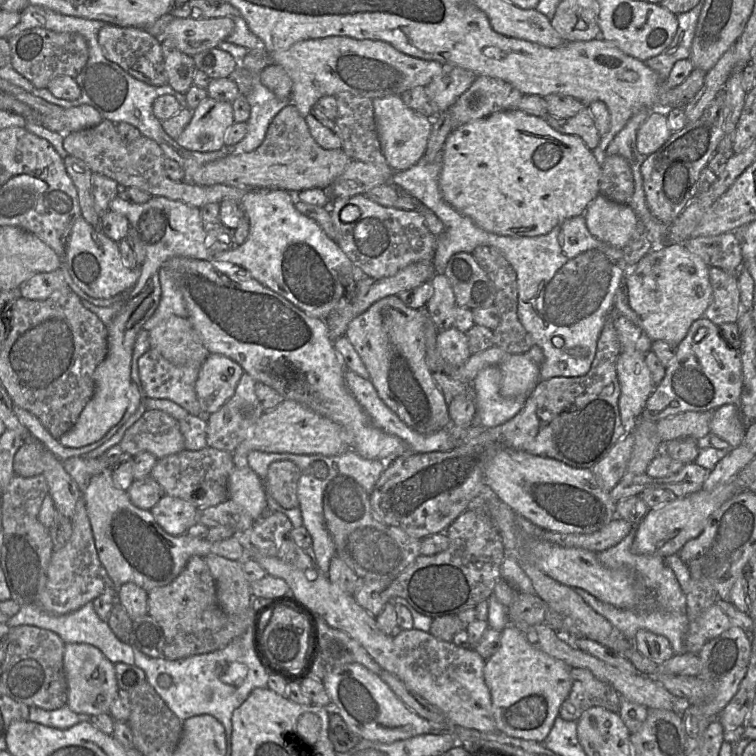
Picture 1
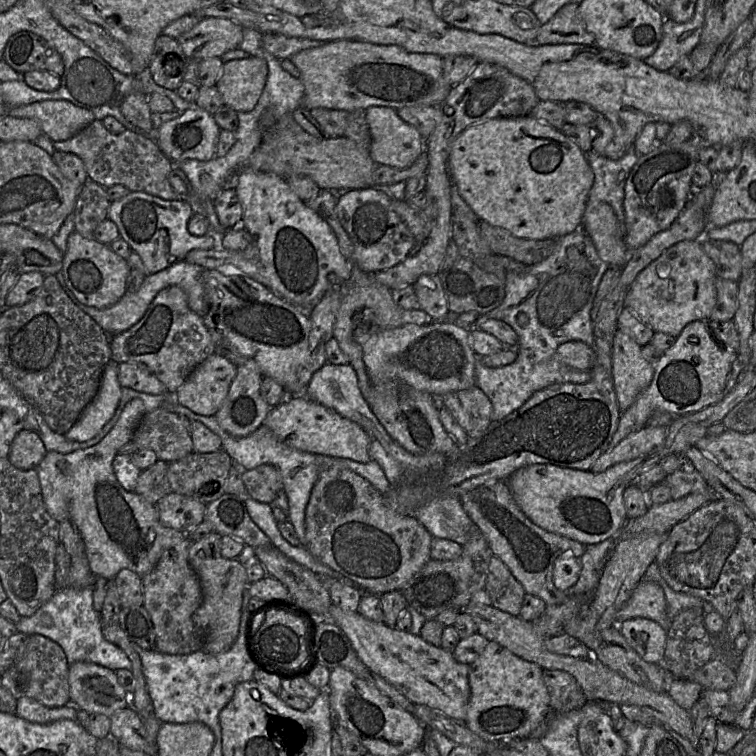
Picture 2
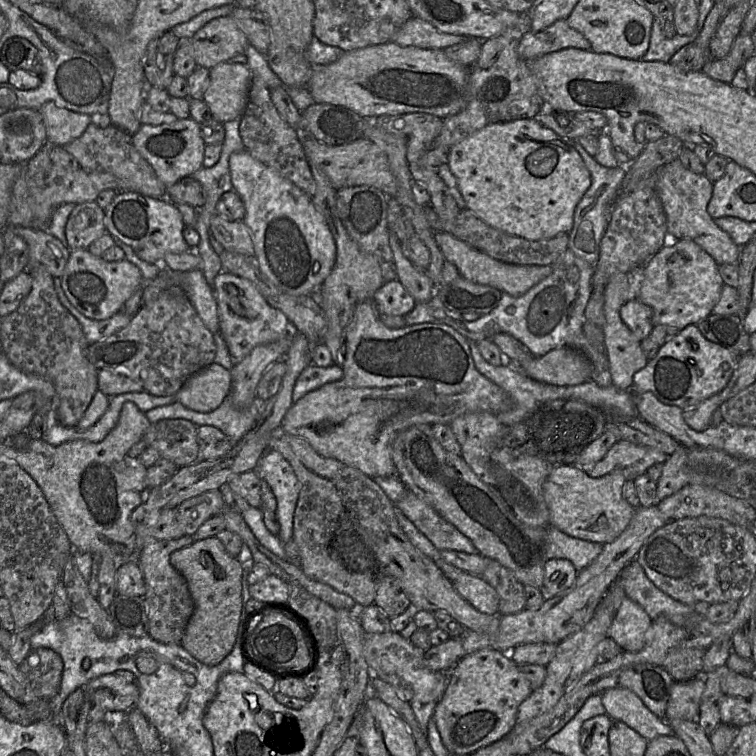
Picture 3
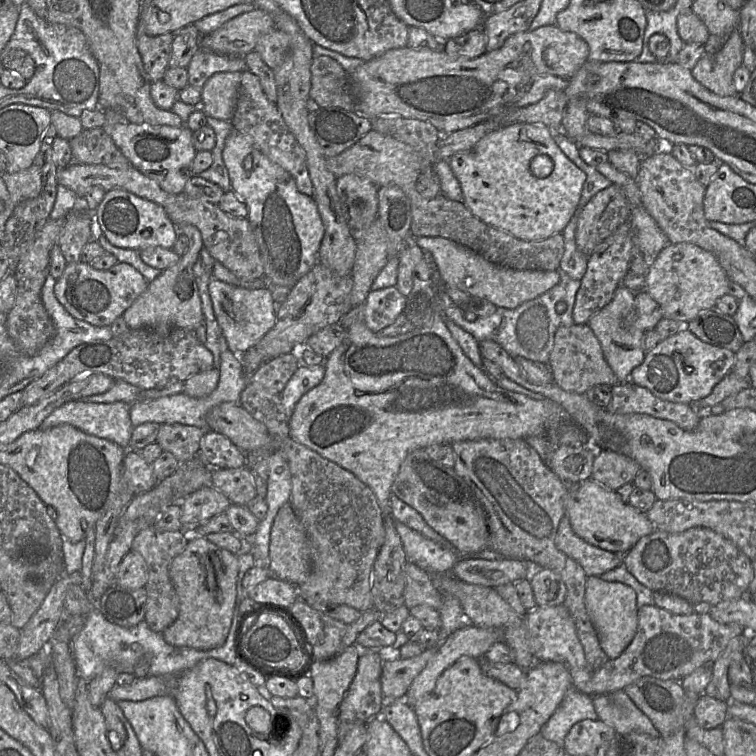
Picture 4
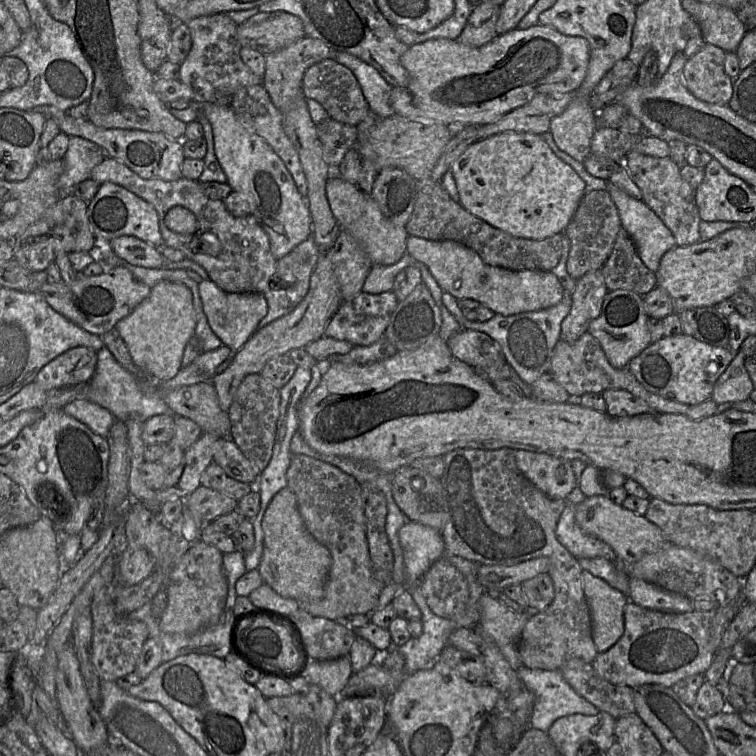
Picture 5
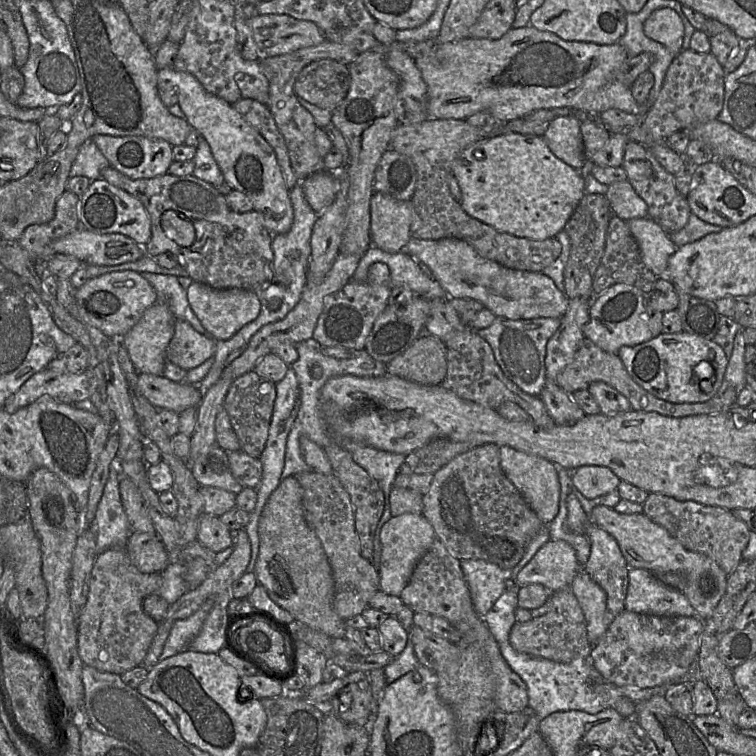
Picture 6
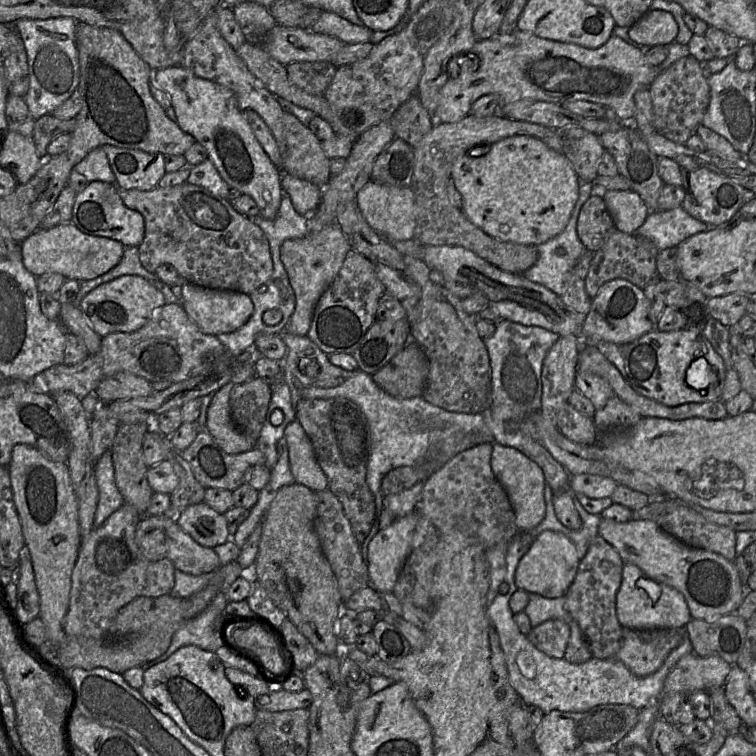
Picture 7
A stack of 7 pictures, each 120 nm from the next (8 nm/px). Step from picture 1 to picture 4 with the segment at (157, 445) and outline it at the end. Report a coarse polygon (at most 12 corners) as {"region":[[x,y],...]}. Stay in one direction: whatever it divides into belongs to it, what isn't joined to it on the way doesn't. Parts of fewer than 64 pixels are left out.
{"region":[[160,424],[156,441],[179,463],[199,456],[202,428]]}

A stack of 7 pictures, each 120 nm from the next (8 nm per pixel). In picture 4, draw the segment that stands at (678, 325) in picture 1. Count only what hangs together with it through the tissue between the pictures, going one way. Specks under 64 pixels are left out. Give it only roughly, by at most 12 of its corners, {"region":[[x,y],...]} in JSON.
{"region":[[669,243],[645,289],[663,318],[685,326],[728,293],[717,258]]}

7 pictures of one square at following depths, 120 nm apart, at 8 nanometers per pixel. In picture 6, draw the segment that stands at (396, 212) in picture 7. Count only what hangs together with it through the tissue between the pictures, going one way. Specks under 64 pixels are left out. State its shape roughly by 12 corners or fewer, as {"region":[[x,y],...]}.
{"region":[[375,191],[372,244],[406,251],[412,202]]}

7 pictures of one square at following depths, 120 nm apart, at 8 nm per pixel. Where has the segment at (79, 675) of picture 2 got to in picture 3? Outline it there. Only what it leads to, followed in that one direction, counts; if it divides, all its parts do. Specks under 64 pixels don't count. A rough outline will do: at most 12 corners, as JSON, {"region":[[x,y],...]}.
{"region":[[114,674],[91,680],[90,701],[110,716],[126,715],[139,697],[136,683]]}

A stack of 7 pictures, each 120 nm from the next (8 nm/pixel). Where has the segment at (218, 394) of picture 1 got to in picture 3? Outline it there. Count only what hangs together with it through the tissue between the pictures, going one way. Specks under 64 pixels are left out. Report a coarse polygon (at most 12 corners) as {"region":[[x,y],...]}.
{"region":[[213,362],[192,375],[176,396],[205,413],[231,389],[231,371]]}

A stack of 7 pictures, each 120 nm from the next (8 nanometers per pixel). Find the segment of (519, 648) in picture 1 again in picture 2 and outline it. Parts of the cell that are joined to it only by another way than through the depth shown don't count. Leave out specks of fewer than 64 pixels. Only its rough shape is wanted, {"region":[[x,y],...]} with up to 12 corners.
{"region":[[488,641],[466,726],[528,737],[550,710],[541,666]]}

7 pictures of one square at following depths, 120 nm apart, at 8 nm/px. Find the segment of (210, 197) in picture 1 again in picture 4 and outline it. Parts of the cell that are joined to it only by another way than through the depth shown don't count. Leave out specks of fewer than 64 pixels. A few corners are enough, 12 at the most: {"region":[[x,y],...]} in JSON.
{"region":[[103,127],[85,129],[69,142],[82,164],[132,166]]}

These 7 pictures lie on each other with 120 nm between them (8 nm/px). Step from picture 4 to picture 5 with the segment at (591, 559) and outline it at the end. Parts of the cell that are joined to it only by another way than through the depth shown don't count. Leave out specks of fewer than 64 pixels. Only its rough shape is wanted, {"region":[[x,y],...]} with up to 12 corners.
{"region":[[567,501],[556,538],[574,557],[618,559],[604,541],[586,534]]}

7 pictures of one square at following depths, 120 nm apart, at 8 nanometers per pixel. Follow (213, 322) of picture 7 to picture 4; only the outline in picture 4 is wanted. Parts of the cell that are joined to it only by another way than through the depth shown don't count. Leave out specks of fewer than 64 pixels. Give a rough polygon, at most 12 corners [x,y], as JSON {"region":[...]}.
{"region":[[212,279],[221,332],[244,354],[275,326],[268,288]]}

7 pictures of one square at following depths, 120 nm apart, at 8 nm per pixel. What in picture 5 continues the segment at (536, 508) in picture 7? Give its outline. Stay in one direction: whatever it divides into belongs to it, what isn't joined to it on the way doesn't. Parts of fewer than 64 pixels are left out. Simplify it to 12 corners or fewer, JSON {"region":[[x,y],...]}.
{"region":[[516,450],[516,466],[537,489],[567,499],[577,486],[571,461]]}

